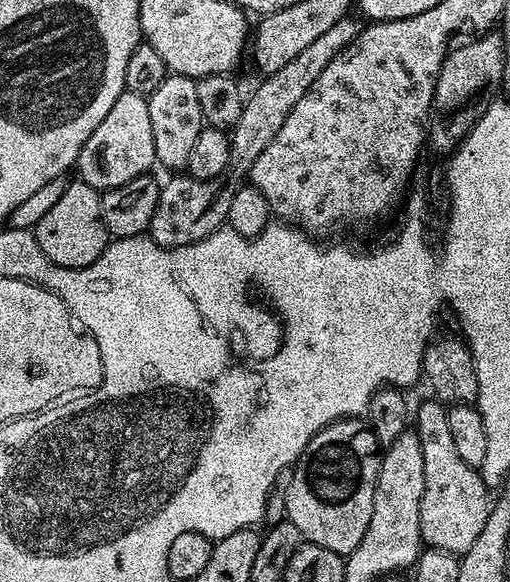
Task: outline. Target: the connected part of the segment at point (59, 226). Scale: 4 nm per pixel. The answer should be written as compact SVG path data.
M67 181L64 196L56 200L56 204L33 231L40 248L44 248L44 256L48 256L48 260L57 266L79 270L92 264L104 252L108 241L102 219L102 194L84 181Z

